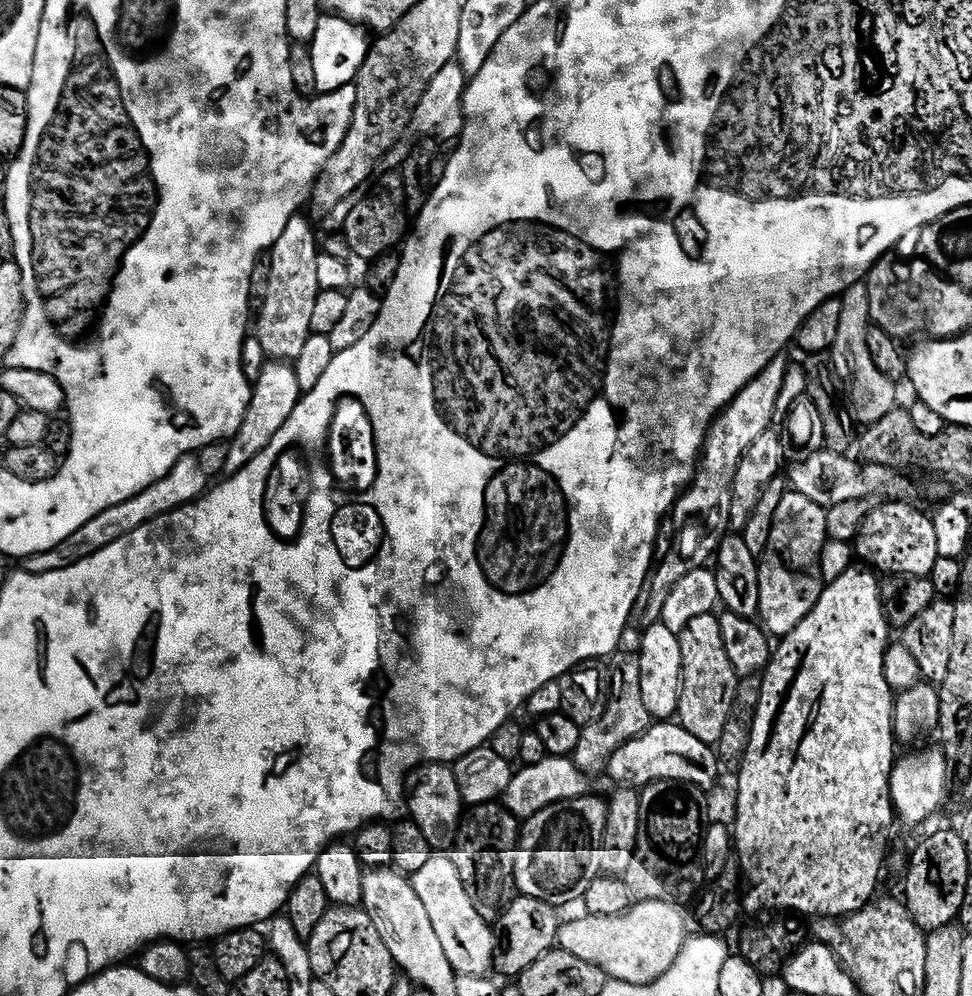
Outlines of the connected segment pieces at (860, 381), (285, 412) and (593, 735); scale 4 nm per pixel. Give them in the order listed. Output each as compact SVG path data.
M861 282L844 291L838 338L835 348L830 353L830 368L833 373L836 371L836 376L844 387L843 399L846 401L847 411L860 423L860 426L876 424L898 407L897 381L886 378L886 374L882 374L882 370L874 366L874 358L870 358L868 330L871 327L873 322L870 318L870 294L867 283Z
M274 360L265 364L262 374L253 383L250 406L246 410L246 418L242 418L242 426L238 426L235 436L228 444L226 473L231 474L242 470L274 439L274 434L286 426L286 418L294 414L294 406L298 406L302 393L298 386L298 374L291 363Z
M617 651L610 660L612 663L610 695L602 718L593 724L583 725L580 730L574 761L589 778L596 778L599 772L601 775L607 769L610 758L614 758L614 750L618 750L618 746L626 746L626 742L641 736L654 723L650 710L646 710L646 702L642 698L640 657L635 651L624 651Z

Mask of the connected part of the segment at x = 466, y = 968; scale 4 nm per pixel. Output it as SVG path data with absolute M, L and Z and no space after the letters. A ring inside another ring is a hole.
M433 854L422 870L411 873L410 879L418 898L422 898L422 906L426 906L426 914L430 914L452 969L460 976L488 976L496 963L498 936L493 925L474 910L455 859L448 854Z

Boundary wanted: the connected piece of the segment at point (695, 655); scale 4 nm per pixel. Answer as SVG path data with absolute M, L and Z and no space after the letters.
M707 612L702 618L693 618L686 630L679 632L682 646L684 677L680 687L680 710L678 722L698 742L719 745L722 730L730 718L734 706L736 681L738 679L734 666L730 666L730 657L726 654L726 642L722 642L722 626L719 615Z

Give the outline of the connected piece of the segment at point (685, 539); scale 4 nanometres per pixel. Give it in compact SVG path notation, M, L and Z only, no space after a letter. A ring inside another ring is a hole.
M777 358L774 362L770 362L770 366L766 366L766 370L762 370L762 374L758 374L758 378L751 380L728 403L727 408L716 417L716 421L712 423L712 429L708 431L708 438L704 442L704 451L701 455L696 474L692 477L691 484L680 495L680 499L676 501L675 509L671 513L671 520L675 524L675 540L669 554L666 555L664 560L659 561L655 565L654 571L651 573L650 583L646 588L646 604L648 600L648 609L644 612L645 621L659 621L662 610L666 606L666 598L670 598L674 586L678 586L678 582L682 582L682 578L686 578L686 574L705 567L709 563L708 559L711 556L713 559L719 553L720 543L722 543L724 537L729 535L730 532L730 506L735 472L738 470L742 458L750 450L750 446L754 445L754 442L762 434L765 434L773 427L774 422L772 422L772 419L776 416L776 407L780 404L780 395L784 392L784 383L787 380L788 364L784 361L784 358Z

